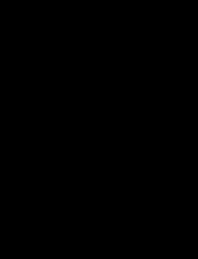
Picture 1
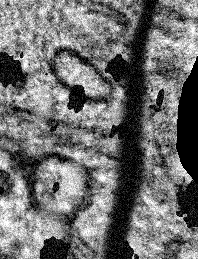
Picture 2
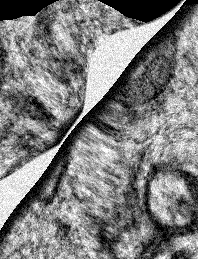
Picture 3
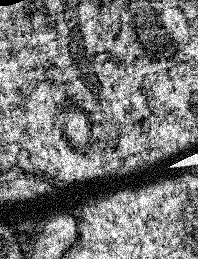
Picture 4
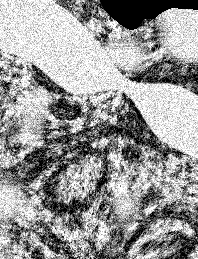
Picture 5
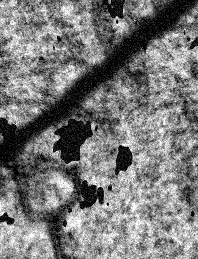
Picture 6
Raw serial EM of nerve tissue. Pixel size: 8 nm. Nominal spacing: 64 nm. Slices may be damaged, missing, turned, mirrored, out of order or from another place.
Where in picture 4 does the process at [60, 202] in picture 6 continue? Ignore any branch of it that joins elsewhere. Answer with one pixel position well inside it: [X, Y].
[54, 240]

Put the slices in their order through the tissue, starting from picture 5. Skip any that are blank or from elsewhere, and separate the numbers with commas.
5, 3, 2, 6, 4

